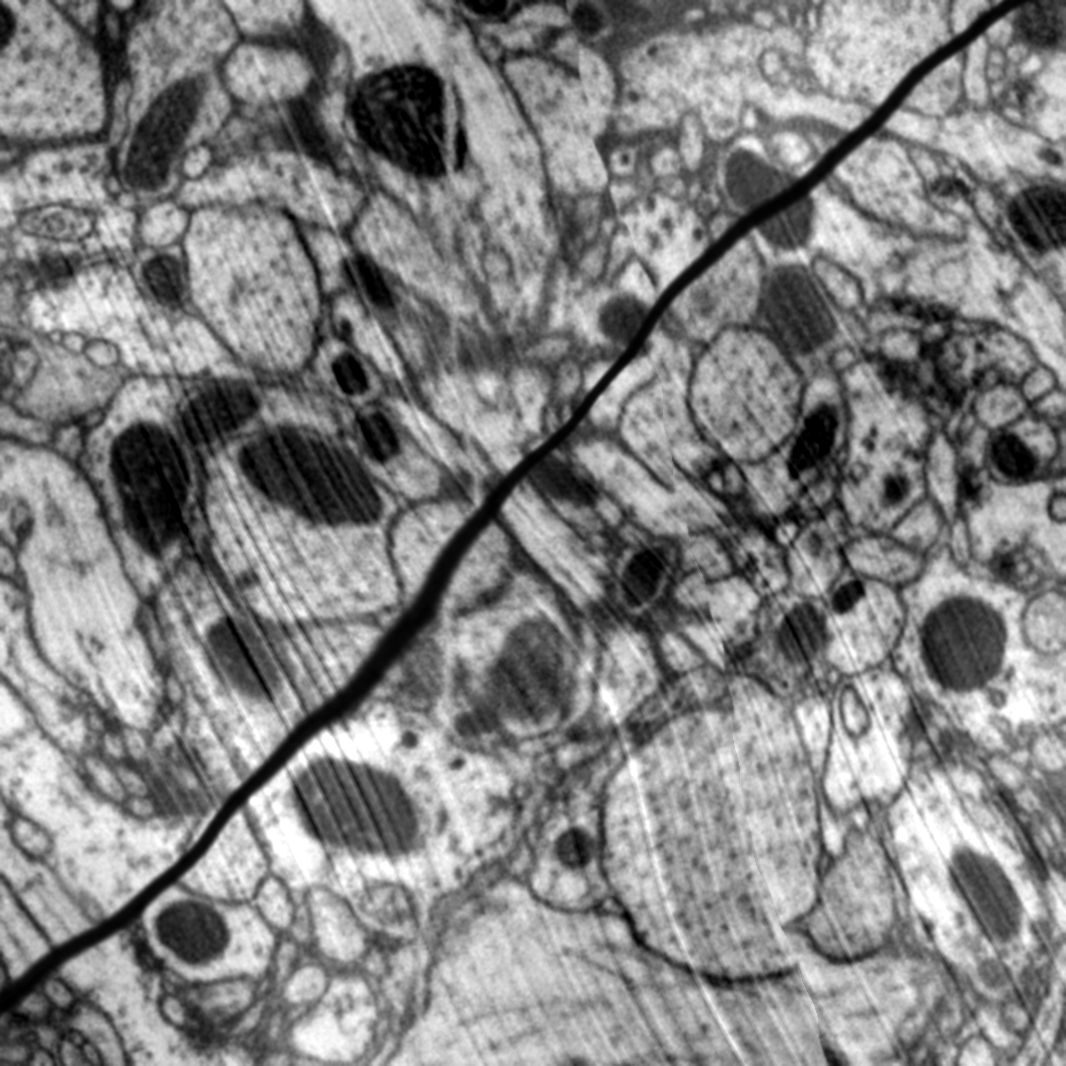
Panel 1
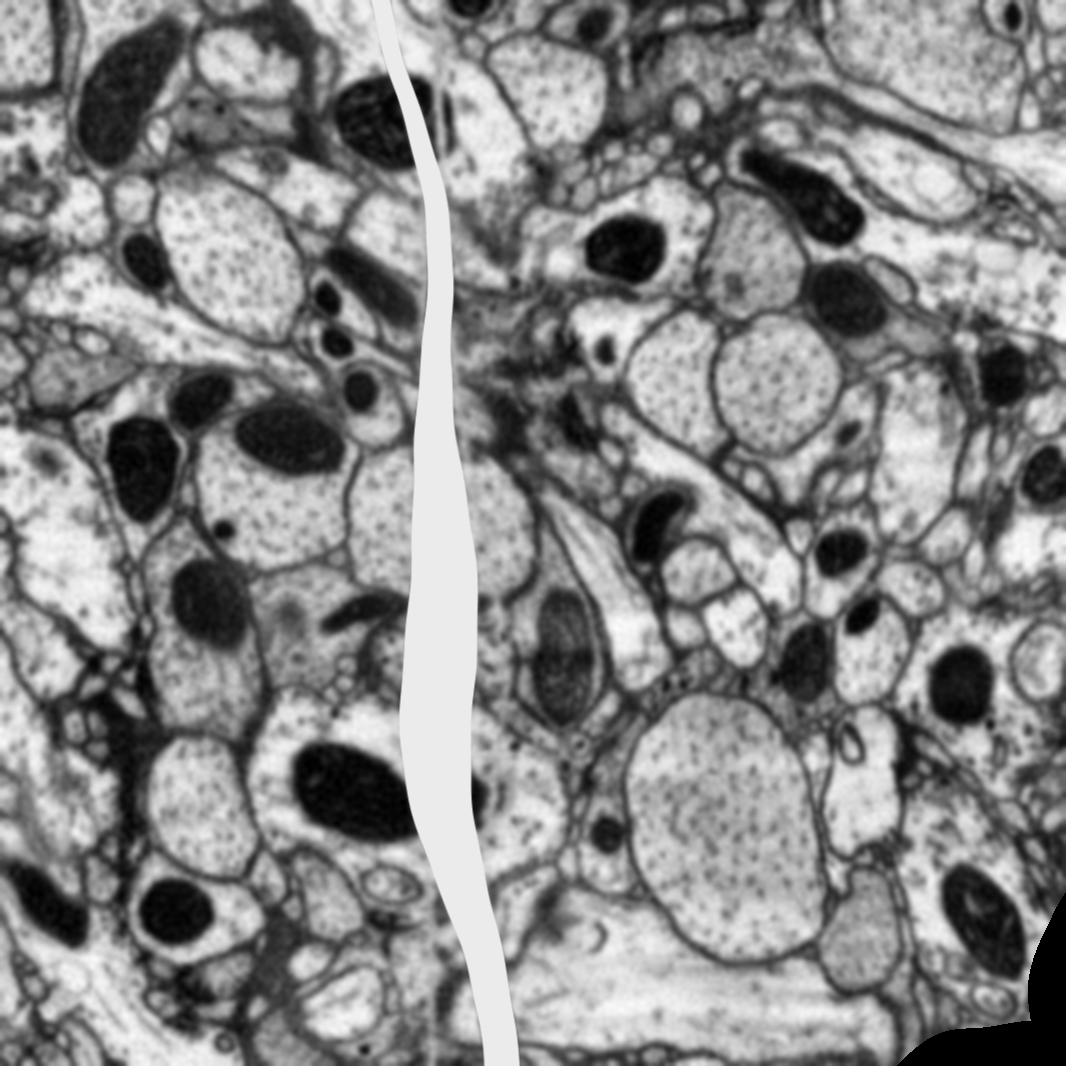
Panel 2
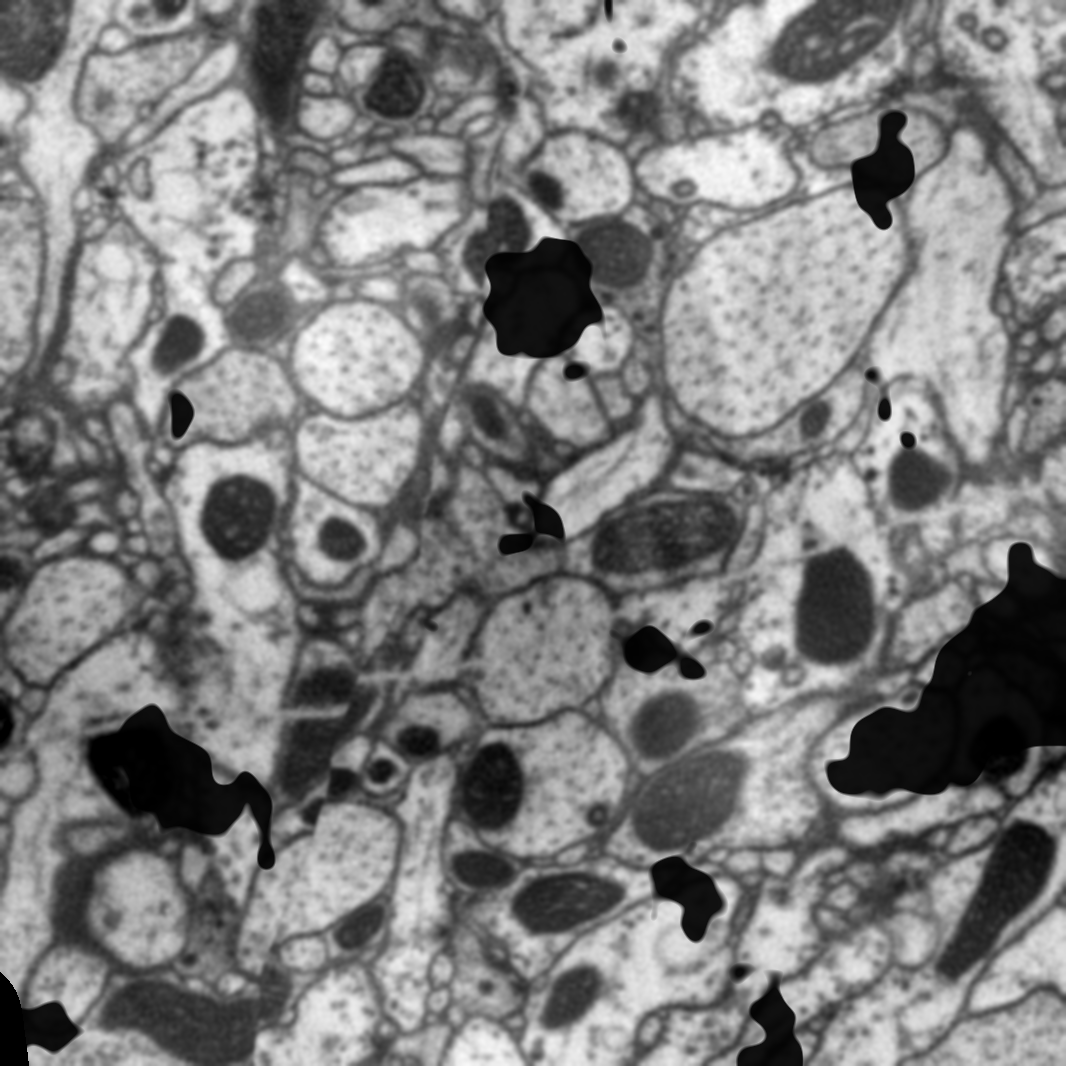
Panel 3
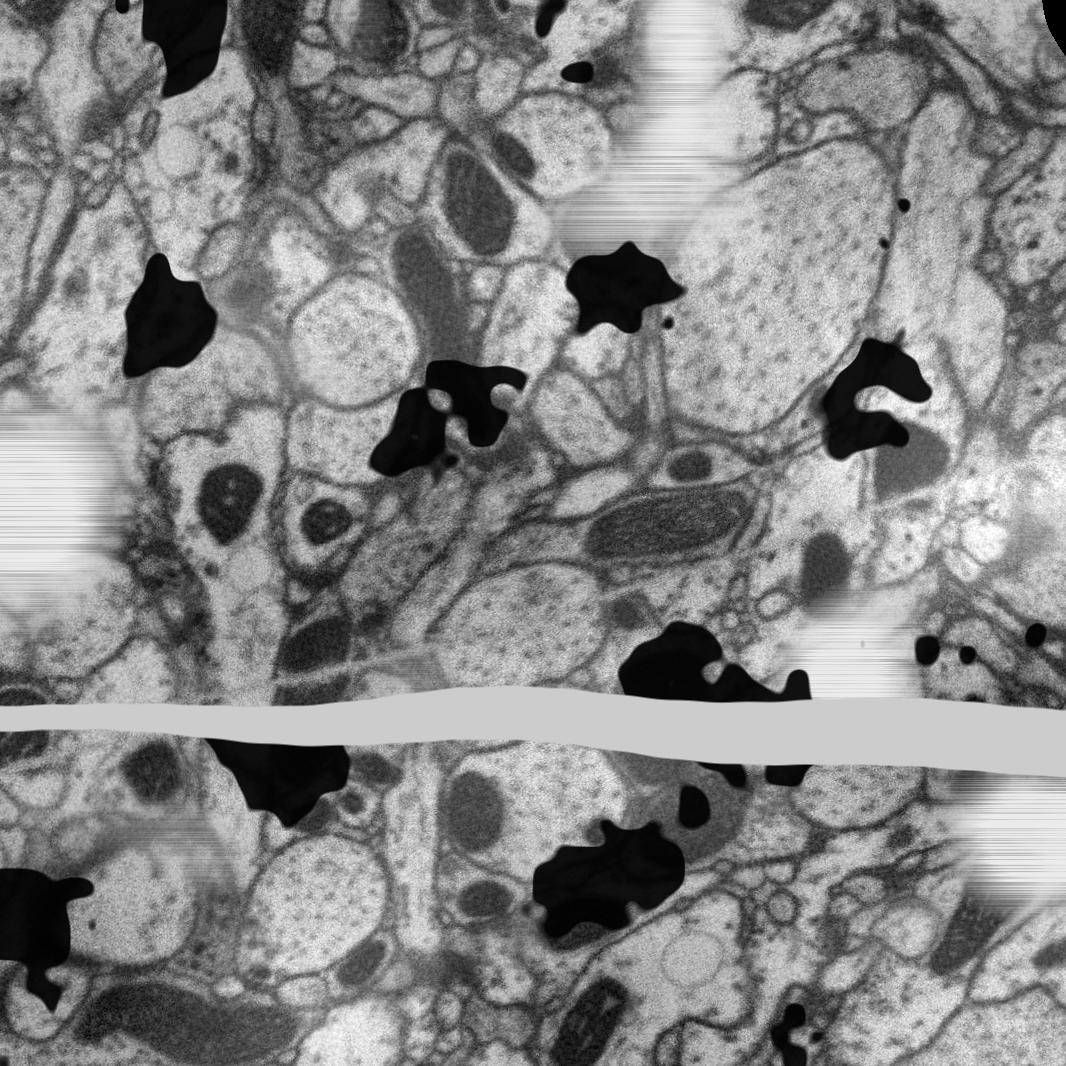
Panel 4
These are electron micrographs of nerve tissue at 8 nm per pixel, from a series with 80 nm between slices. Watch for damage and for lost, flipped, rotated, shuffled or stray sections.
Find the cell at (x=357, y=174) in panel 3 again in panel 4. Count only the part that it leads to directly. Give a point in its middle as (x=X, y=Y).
(x=374, y=122)

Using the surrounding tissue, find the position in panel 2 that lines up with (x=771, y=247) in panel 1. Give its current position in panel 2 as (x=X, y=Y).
(x=813, y=248)

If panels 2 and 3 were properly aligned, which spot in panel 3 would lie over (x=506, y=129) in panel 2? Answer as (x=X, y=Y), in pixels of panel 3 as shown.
(x=114, y=650)

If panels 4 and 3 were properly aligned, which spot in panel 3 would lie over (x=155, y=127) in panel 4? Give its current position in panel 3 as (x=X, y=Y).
(x=147, y=173)

